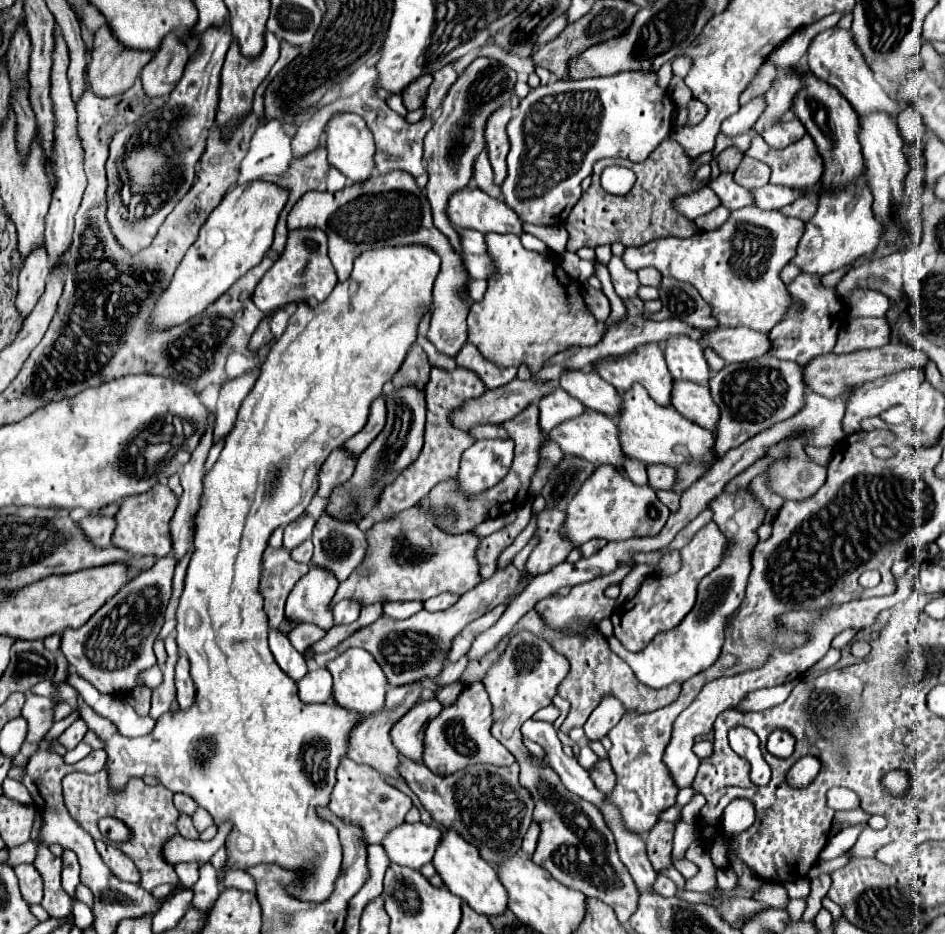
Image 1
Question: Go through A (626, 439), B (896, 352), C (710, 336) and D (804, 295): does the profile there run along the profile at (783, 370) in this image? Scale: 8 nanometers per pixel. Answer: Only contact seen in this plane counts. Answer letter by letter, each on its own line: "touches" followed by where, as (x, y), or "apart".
A: touches (712, 448)
B: touches (803, 379)
C: touches (746, 360)
D: touches (785, 359)

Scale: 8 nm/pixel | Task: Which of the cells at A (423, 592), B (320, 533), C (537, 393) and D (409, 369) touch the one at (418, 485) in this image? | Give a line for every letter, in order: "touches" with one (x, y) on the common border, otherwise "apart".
A: touches (405, 509)
B: apart
C: touches (459, 407)
D: touches (428, 379)

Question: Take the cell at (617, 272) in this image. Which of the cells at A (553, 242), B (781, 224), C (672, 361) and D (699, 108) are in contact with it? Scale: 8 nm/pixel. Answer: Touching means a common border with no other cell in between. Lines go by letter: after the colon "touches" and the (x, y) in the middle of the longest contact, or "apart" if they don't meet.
A: apart
B: touches (627, 265)
C: apart
D: apart

